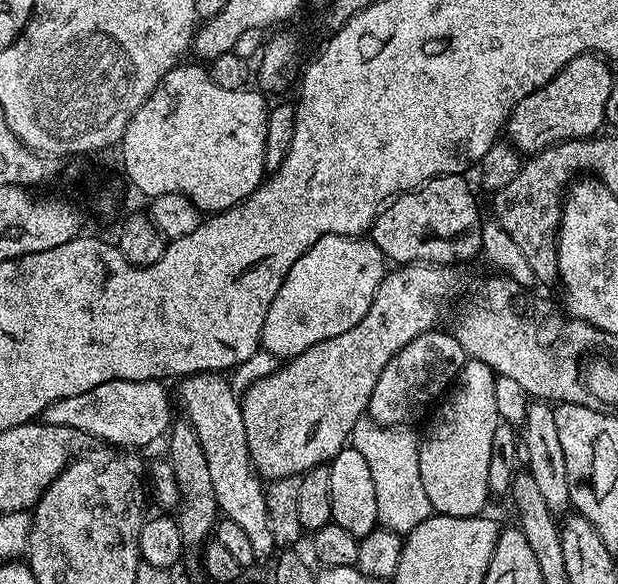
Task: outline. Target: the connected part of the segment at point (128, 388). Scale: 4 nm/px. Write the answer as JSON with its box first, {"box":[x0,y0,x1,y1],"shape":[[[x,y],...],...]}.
{"box":[42,381,174,449],"shape":[[[107,381],[102,383],[98,387],[90,387],[90,391],[82,391],[82,395],[70,395],[70,399],[58,399],[50,407],[46,407],[46,411],[42,414],[43,424],[57,425],[58,427],[74,427],[78,431],[87,433],[89,438],[96,439],[98,437],[99,442],[108,443],[104,441],[110,441],[114,445],[133,445],[134,448],[140,449],[143,445],[152,445],[156,440],[163,438],[167,434],[173,420],[174,414],[172,409],[168,406],[168,393],[164,390],[165,386],[158,381]]]}

